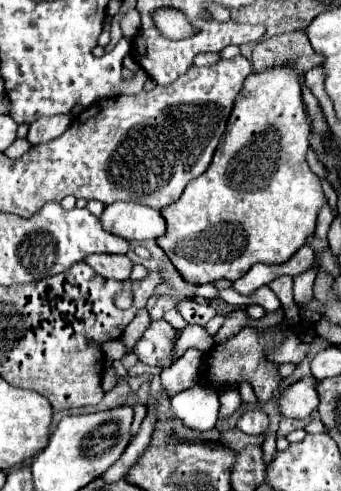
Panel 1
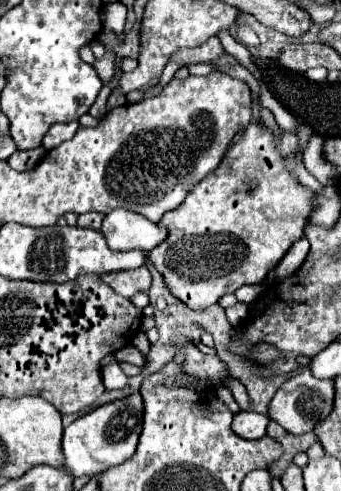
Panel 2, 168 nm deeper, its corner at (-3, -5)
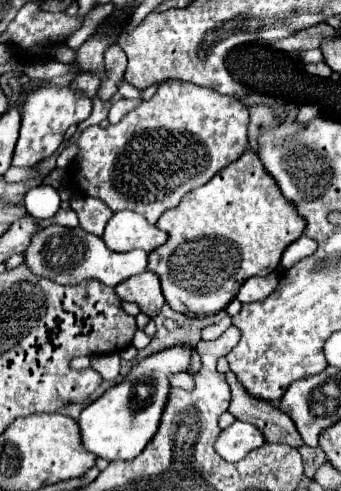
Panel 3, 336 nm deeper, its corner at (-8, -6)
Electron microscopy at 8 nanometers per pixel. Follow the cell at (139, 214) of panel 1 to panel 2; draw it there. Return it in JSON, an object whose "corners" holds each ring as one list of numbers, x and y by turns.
{"corners":[[115,209,105,215,101,233,107,239,107,245,115,251,151,251,167,237,165,227,155,225,143,215,137,215,127,209]]}

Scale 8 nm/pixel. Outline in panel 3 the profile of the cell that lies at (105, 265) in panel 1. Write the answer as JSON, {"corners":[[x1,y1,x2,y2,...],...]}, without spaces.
{"corners":[[150,270,120,282,114,290,124,302,136,302,140,306,140,310,152,318,156,316,156,312,160,312,160,308,164,304,160,280]]}

